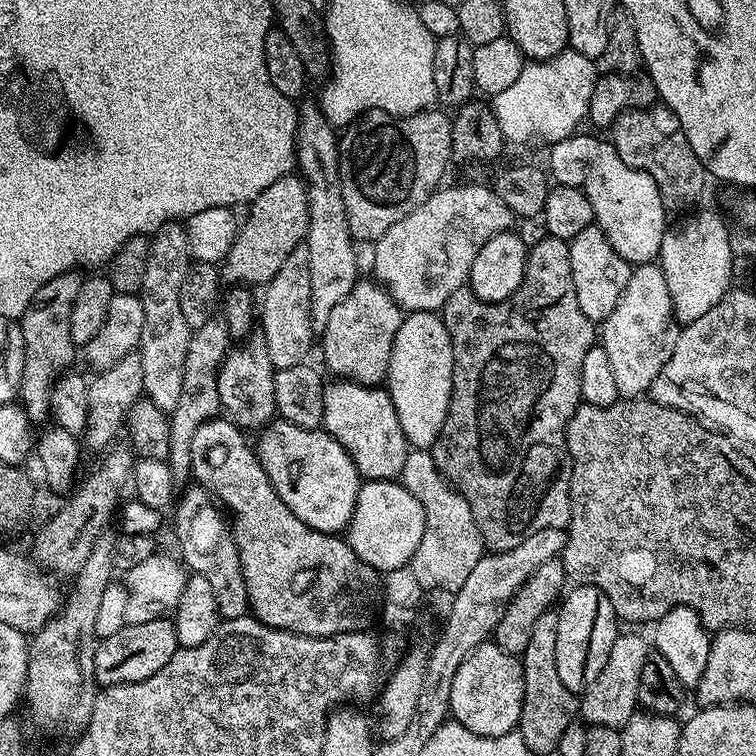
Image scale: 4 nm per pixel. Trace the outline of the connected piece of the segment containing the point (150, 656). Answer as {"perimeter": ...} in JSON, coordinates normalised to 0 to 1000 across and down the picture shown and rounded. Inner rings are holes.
{"perimeter":[[[226,819],[204,823],[165,824],[153,839],[134,845],[124,865],[124,886],[127,903],[132,907],[188,902],[218,881],[230,869],[235,853],[233,849],[233,828]]]}

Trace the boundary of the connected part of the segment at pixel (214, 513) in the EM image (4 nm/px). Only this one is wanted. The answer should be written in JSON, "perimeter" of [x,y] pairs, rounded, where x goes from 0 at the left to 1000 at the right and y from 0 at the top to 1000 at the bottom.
{"perimeter":[[[263,643],[253,644],[245,651],[242,647],[230,672],[233,714],[238,718],[239,730],[237,734],[258,761],[270,762],[272,770],[278,770],[284,795],[291,799],[291,812],[295,819],[324,815],[329,808],[325,765],[320,765],[320,743],[315,738],[315,722],[307,710],[303,684],[275,649]]]}

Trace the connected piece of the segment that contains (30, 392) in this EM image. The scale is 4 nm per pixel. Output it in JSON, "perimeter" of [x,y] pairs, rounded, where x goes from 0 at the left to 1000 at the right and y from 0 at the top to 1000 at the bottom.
{"perimeter":[[[97,357],[77,362],[77,368],[66,368],[50,389],[34,405],[34,410],[24,419],[24,427],[29,437],[29,458],[32,459],[32,483],[29,484],[29,511],[26,512],[25,533],[32,545],[37,549],[38,557],[44,562],[52,563],[58,554],[67,552],[69,546],[69,513],[74,504],[91,491],[90,487],[103,476],[103,458],[98,447],[93,447],[93,410],[98,410],[98,394],[103,394],[103,384],[108,378],[112,366],[104,358]]]}

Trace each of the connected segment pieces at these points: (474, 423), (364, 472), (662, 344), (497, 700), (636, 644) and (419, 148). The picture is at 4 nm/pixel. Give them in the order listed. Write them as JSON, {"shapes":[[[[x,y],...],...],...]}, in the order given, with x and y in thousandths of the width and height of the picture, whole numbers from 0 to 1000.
{"shapes":[[[[704,323],[698,335],[698,351],[693,358],[690,373],[683,388],[657,402],[644,402],[624,388],[623,381],[615,378],[601,384],[595,394],[590,394],[585,409],[585,422],[590,437],[595,442],[595,452],[601,463],[601,489],[598,491],[598,525],[590,548],[590,558],[585,558],[585,569],[569,594],[574,606],[574,616],[582,628],[616,659],[622,669],[622,680],[627,680],[627,690],[640,714],[646,730],[668,730],[680,728],[688,714],[697,709],[712,706],[724,698],[746,698],[754,687],[754,668],[751,664],[751,624],[741,615],[742,601],[750,599],[751,591],[746,583],[746,571],[751,560],[770,530],[770,474],[775,474],[775,463],[786,459],[791,450],[790,430],[775,415],[770,415],[770,405],[765,405],[765,389],[759,389],[759,362],[754,362],[754,331],[750,325],[741,325],[737,333],[720,333],[714,323]]],[[[448,500],[430,507],[426,565],[450,586],[458,601],[463,601],[474,627],[483,636],[522,636],[532,627],[542,589],[537,574],[532,574],[526,542],[521,542],[521,532],[512,512],[491,513],[483,508],[471,508],[467,503]]],[[[872,348],[840,351],[823,394],[817,394],[817,405],[812,405],[812,415],[796,425],[796,459],[802,463],[802,474],[807,474],[821,526],[847,526],[861,515],[865,500],[876,495],[876,484],[881,484],[881,479],[886,479],[886,468],[892,468],[892,452],[897,452],[899,437],[901,430],[894,427],[892,405],[886,399],[886,378],[881,378]]],[[[653,849],[626,860],[608,881],[597,903],[594,943],[604,958],[634,974],[663,974],[687,959],[693,927],[693,880],[669,865]]],[[[816,840],[807,870],[802,870],[802,881],[796,881],[796,892],[791,892],[791,897],[786,897],[786,902],[780,902],[780,907],[766,922],[765,942],[771,956],[824,964],[825,958],[833,955],[833,950],[844,940],[847,893],[860,861],[858,848],[853,843],[852,847],[847,841]]],[[[493,143],[448,181],[452,267],[458,267],[458,294],[467,317],[501,317],[521,294],[532,294],[583,247],[582,237],[598,212],[598,159],[591,147],[577,147],[517,153]]]]}

